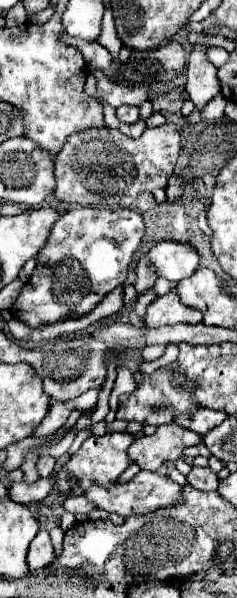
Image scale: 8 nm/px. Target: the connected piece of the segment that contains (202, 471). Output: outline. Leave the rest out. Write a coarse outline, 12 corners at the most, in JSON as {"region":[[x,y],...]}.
{"region":[[193,466],[189,486],[205,492],[217,490],[219,478],[211,468]]}

